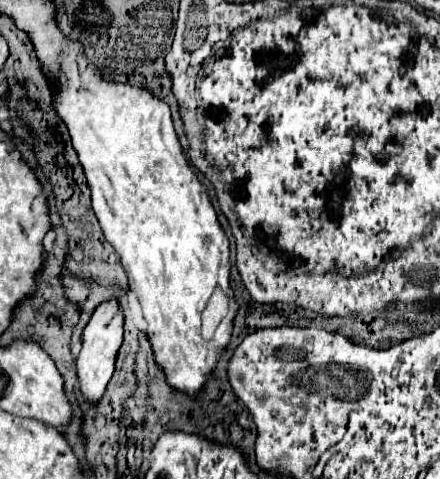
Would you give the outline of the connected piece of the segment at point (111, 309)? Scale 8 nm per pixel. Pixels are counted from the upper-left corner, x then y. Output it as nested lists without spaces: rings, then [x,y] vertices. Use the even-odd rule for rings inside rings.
[[[111,298],[111,300],[101,302],[95,308],[89,324],[83,330],[83,348],[77,356],[77,376],[79,376],[79,382],[81,382],[83,396],[93,404],[99,402],[99,398],[105,392],[107,382],[113,376],[115,358],[117,358],[117,352],[119,352],[121,342],[123,342],[123,324],[125,324],[123,308],[121,308],[117,298]]]

